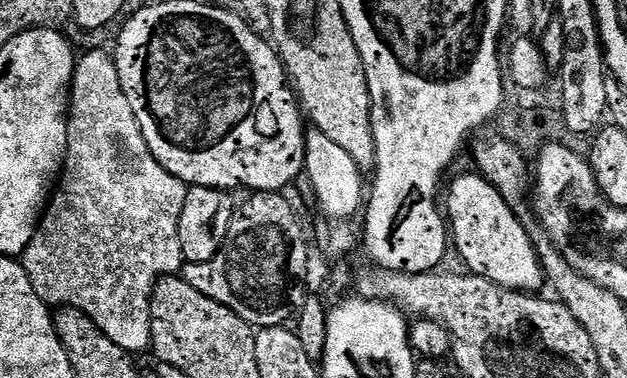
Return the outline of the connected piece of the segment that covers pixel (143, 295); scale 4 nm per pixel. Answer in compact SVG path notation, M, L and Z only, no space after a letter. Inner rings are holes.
M104 48L85 51L80 54L73 71L73 84L69 95L69 134L67 135L67 155L65 156L65 168L61 170L61 176L55 186L55 192L50 196L45 212L33 232L33 238L19 260L27 271L27 279L31 279L31 287L46 305L50 307L68 307L78 309L89 316L90 319L101 328L119 347L123 347L131 355L138 355L150 348L149 324L151 313L149 311L149 298L153 292L155 282L170 275L182 272L183 258L181 256L181 244L177 238L179 231L179 215L183 215L183 203L185 202L186 184L175 175L171 175L151 155L147 147L147 139L143 139L143 131L139 131L139 123L135 119L135 111L131 111L131 103L127 103L127 95L123 95L123 87L119 83L119 71L117 62L109 57Z

